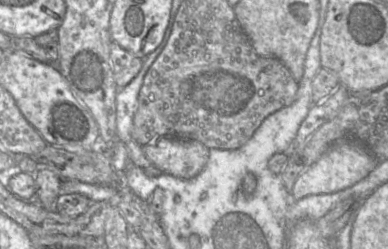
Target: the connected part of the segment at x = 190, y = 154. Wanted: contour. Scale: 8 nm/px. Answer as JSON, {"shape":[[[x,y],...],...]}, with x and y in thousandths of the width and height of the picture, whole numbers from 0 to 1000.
{"shape":[[[415,550],[371,586],[371,614],[420,699],[466,719],[505,711],[539,635],[539,594],[528,582],[459,550]]]}

